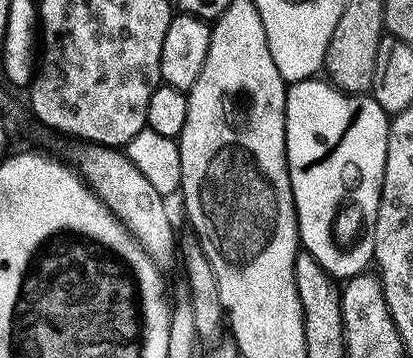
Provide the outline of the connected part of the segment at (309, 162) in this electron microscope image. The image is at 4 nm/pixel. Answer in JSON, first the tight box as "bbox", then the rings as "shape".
{"bbox":[285,78,391,282],"shape":[[[312,78],[310,80],[299,80],[296,84],[288,87],[285,118],[287,119],[287,165],[289,166],[289,178],[293,190],[293,202],[295,203],[299,242],[302,251],[308,252],[324,268],[328,276],[336,281],[346,282],[352,276],[362,276],[368,271],[369,265],[375,259],[375,223],[377,222],[377,210],[379,209],[379,191],[383,185],[385,158],[387,157],[387,135],[391,129],[389,113],[378,105],[378,102],[371,94],[343,92],[326,79]]]}

